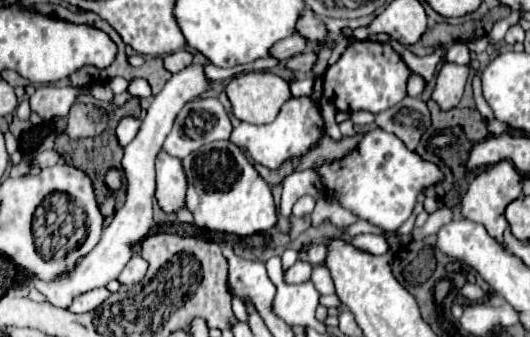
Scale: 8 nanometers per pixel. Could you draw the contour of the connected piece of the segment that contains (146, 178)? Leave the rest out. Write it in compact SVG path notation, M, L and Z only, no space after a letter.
M188 65L182 71L174 73L170 77L170 81L164 85L164 89L154 97L146 119L142 121L142 127L138 131L138 135L134 137L134 141L124 149L124 159L122 159L122 169L128 181L128 197L126 203L122 205L122 209L116 211L112 223L108 227L102 229L102 239L96 245L96 249L92 249L92 253L88 253L74 269L74 273L66 279L54 281L54 283L44 283L38 281L38 291L46 295L46 299L60 309L68 309L72 305L72 301L82 295L88 293L92 289L98 287L106 287L112 279L116 279L120 275L120 271L124 269L124 265L130 261L134 247L148 235L150 227L152 227L152 205L154 205L154 187L156 187L156 173L154 173L154 159L158 155L158 151L162 149L164 137L170 133L174 117L178 115L178 111L184 107L184 103L198 99L202 93L206 93L210 89L210 79L204 75L204 65Z

